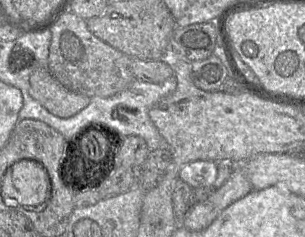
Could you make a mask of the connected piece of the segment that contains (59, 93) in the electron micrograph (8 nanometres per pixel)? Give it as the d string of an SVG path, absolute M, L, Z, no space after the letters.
M26 51L26 65L32 65L29 78L29 94L51 114L59 118L70 118L86 108L91 98L75 93L62 85L49 71L35 62L32 55Z

